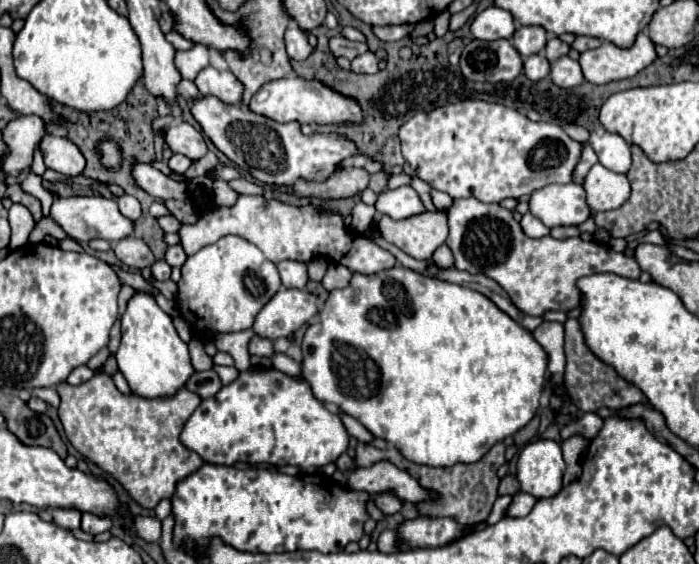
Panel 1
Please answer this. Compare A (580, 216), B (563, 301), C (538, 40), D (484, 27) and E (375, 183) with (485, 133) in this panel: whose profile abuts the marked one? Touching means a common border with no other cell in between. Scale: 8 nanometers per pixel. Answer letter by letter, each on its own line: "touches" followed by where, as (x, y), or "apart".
A: touches (551, 183)
B: touches (477, 199)
C: apart
D: apart
E: apart

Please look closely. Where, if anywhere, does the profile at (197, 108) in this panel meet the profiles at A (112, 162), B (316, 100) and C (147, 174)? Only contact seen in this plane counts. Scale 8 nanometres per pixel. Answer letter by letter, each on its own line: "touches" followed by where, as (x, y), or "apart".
A: apart
B: touches (272, 119)
C: apart

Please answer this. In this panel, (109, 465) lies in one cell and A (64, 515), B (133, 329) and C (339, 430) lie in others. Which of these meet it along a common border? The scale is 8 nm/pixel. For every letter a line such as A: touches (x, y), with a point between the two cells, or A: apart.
A: apart
B: touches (158, 397)
C: touches (181, 431)

